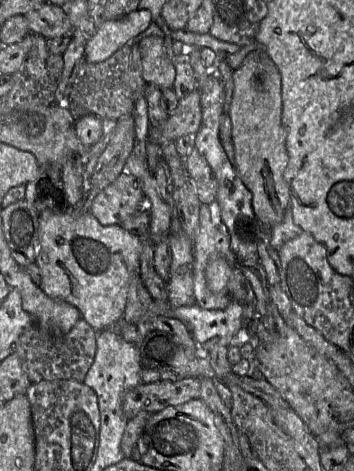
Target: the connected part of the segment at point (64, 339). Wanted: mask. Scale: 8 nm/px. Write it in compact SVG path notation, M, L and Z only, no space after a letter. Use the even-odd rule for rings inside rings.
M82 317L67 334L61 336L49 334L34 324L16 341L13 353L21 359L32 384L53 380L76 380L83 383L95 358L97 333Z

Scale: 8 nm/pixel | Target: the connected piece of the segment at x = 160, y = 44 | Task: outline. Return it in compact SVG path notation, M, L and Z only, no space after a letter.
M148 36L143 38L138 46L142 59L143 79L160 89L173 89L176 70L168 55L164 38Z

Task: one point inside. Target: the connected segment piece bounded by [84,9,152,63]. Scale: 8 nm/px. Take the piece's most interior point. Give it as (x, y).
(112, 35)

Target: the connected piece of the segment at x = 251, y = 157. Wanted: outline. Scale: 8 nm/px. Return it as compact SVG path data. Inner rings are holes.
M257 50L250 52L242 65L233 71L234 91L230 104L232 142L235 149L235 170L252 194L254 214L262 227L272 228L280 223L289 208L289 190L284 173L289 161L286 149L287 131L282 124L282 80L272 60L263 59Z

